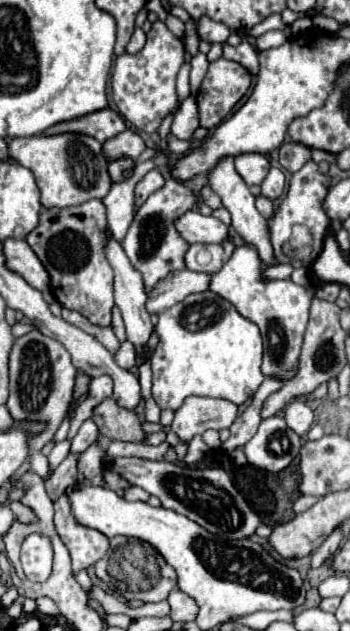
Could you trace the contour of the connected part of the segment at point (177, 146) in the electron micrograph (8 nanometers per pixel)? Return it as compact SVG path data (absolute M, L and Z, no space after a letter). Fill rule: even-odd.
M172 135L166 137L166 145L168 145L168 149L170 149L172 153L178 153L178 155L184 155L184 153L190 149L190 143L188 143L188 141L180 141L180 139L172 137Z

